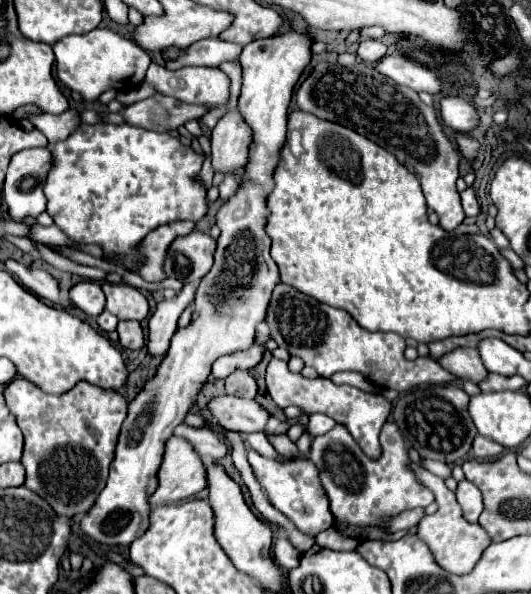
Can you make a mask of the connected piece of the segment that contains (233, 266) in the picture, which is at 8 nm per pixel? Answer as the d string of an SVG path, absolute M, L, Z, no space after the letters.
M288 32L254 40L242 48L238 60L244 72L238 112L252 128L252 144L244 166L246 172L236 196L230 196L216 214L220 238L216 240L214 266L198 286L192 324L174 334L158 374L130 402L128 418L124 420L118 438L116 456L110 464L106 488L98 494L96 504L80 522L84 534L100 544L130 546L132 540L140 536L140 524L148 522L148 496L156 490L156 468L164 454L164 442L172 436L172 428L184 420L184 414L194 404L194 396L206 382L212 362L218 356L252 346L256 324L264 320L272 288L280 280L278 266L270 256L272 238L264 230L268 222L266 198L274 188L274 170L286 142L288 104L304 66L310 62L310 38L298 32Z

